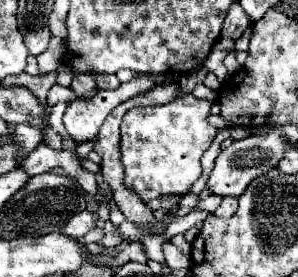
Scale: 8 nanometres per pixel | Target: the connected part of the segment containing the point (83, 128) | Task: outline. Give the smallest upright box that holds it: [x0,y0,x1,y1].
[64,76,164,142]

